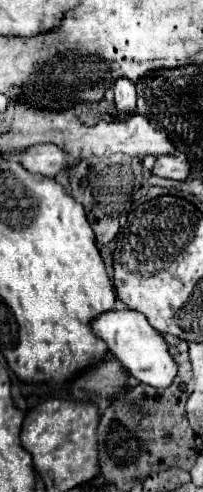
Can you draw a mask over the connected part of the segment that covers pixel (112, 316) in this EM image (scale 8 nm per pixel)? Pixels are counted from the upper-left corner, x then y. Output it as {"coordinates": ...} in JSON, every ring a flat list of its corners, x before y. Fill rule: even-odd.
{"coordinates":[[112,310,102,314,100,318,94,320,92,324,96,336,100,336,106,344,108,350,114,358,120,360,120,364,138,380,154,388,168,388,176,374,178,374,178,364,170,356,170,348,164,340,164,336,150,326,144,314,134,312,134,310]]}

